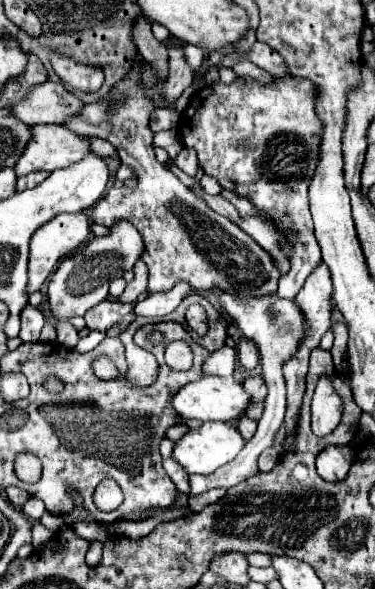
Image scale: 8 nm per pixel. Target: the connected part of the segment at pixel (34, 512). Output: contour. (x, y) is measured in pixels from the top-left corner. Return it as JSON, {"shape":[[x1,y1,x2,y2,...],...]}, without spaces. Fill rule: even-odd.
{"shape":[[30,498,24,506,22,506,22,510,24,510,24,514,28,514,32,520,40,520,40,516,46,512,46,506,44,506,44,502,40,500,40,498]]}

